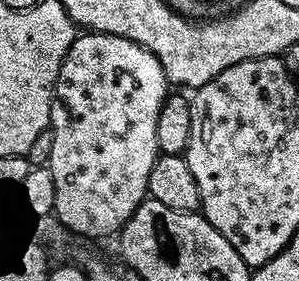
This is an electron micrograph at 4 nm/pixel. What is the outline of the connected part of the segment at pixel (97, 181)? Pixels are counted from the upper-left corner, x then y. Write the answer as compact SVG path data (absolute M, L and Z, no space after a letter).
M87 31L85 34L75 35L68 54L64 54L64 62L60 62L60 74L54 83L54 97L50 103L50 126L48 131L52 134L52 154L48 167L52 174L52 182L56 182L56 202L53 215L60 223L78 236L99 238L121 233L122 227L132 218L132 214L142 205L148 196L148 174L152 174L152 166L158 161L159 150L156 142L156 118L160 116L160 106L168 95L168 81L160 62L144 46L132 42L128 38L108 36L104 32Z

